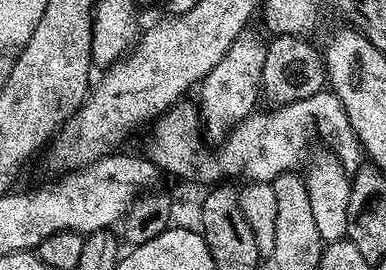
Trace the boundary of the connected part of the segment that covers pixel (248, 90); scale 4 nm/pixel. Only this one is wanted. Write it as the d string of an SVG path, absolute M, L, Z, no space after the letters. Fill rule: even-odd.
M250 33L241 34L227 49L223 61L207 73L207 77L201 80L199 92L201 91L201 103L199 102L199 114L203 124L203 135L213 145L220 144L228 136L237 124L254 114L258 106L259 88L263 77L263 61L265 60L266 40Z

